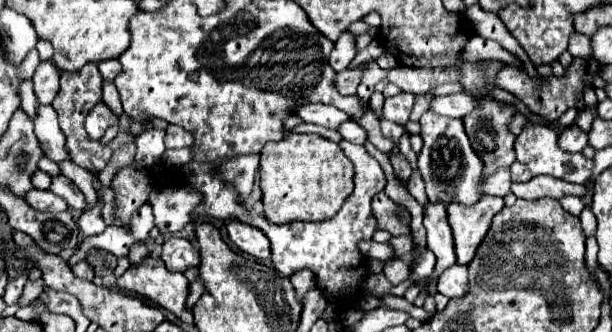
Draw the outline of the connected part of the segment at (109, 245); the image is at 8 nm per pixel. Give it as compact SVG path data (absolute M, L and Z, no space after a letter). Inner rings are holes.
M109 226L97 236L87 236L80 245L79 251L75 252L73 258L70 258L67 263L71 267L79 260L83 260L93 250L103 250L103 252L113 254L115 258L123 258L129 254L129 248L133 246L133 242L135 242L135 238L131 236L131 232L127 232L125 228Z

